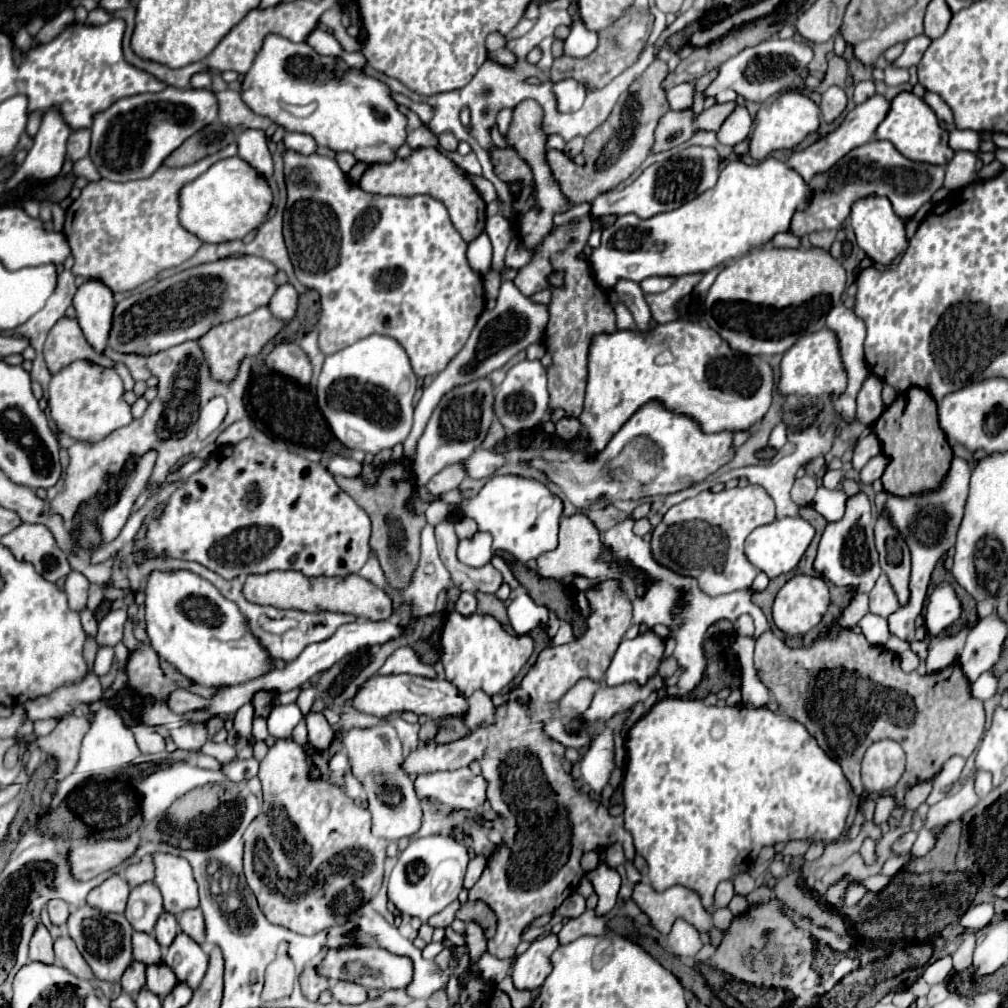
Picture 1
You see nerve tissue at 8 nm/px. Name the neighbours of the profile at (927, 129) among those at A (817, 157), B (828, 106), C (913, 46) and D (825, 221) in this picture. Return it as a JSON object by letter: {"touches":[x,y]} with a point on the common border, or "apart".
{"A":{"touches":[882,119]},"B":"apart","C":"apart","D":{"touches":[906,156]}}

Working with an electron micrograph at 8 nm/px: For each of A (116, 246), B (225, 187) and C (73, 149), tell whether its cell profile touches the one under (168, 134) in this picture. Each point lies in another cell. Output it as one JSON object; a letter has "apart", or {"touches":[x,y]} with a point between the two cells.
{"A":{"touches":[132,179]},"B":"apart","C":{"touches":[89,142]}}

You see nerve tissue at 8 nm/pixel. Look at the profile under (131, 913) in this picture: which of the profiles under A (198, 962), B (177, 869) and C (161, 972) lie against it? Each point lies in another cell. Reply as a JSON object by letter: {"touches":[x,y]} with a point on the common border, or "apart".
{"A":"apart","B":{"touches":[160,894]},"C":"apart"}

